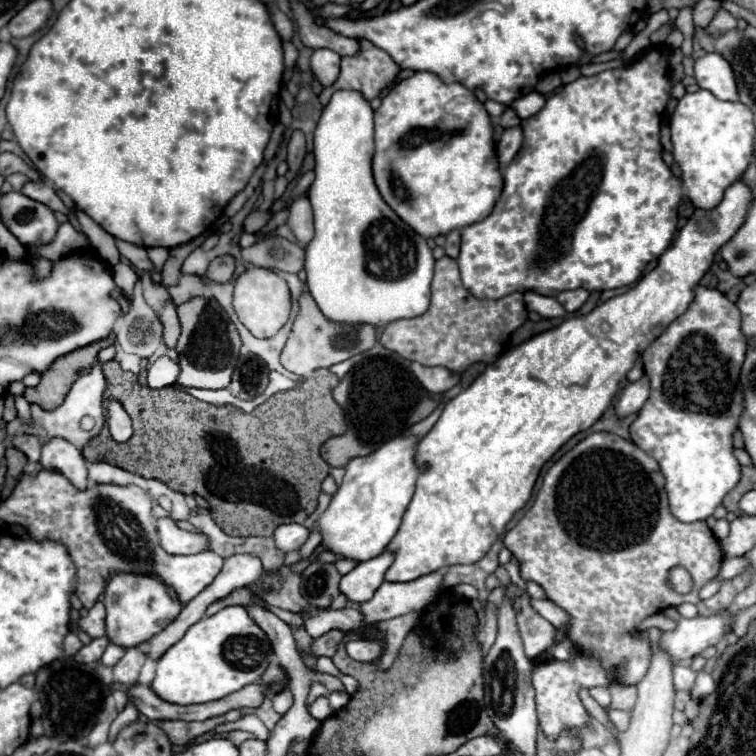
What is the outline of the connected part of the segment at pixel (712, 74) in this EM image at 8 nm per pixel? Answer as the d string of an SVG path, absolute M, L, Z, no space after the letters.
M707 53L695 59L695 79L701 89L711 91L717 99L737 101L737 85L729 63L719 53Z

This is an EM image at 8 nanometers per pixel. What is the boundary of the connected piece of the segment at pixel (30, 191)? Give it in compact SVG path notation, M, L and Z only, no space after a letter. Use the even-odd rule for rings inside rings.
M29 181L23 189L21 189L23 195L39 201L39 203L45 203L47 207L51 207L53 211L61 211L61 213L67 213L63 201L59 199L57 191L47 183L47 181Z

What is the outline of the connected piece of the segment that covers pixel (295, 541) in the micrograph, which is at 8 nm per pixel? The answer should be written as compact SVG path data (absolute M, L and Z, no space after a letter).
M297 523L279 525L279 527L273 531L275 547L277 547L279 551L283 551L283 553L295 551L297 547L301 547L307 537L309 537L309 529L307 529L305 525L297 525Z

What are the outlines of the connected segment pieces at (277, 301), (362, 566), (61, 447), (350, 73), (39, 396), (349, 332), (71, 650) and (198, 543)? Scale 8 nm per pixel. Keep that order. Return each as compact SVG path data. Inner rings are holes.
M247 267L237 279L233 289L233 309L239 321L259 339L273 337L289 319L291 313L291 293L285 283L275 271L263 267Z
M383 551L381 555L357 563L357 567L341 577L341 593L351 601L351 603L365 603L373 597L373 593L379 589L383 583L385 571L391 567L393 555L389 551Z
M57 437L57 439L51 439L49 443L45 443L39 463L43 469L65 475L81 491L85 491L89 487L85 459L83 459L81 451L65 439Z
M359 39L359 53L353 57L343 57L341 75L335 85L325 87L319 95L325 107L333 93L340 89L361 91L367 101L375 99L401 71L399 65L379 47L367 39Z
M111 333L107 339L59 357L49 367L49 371L41 375L41 383L37 387L25 389L25 399L29 403L41 405L47 411L53 411L53 407L59 407L65 401L65 395L69 393L69 387L77 381L77 377L81 377L85 371L89 371L89 367L97 363L97 353L113 343L115 335Z
M301 293L299 297L299 313L295 317L293 329L289 333L289 339L281 353L281 363L287 371L295 375L309 375L315 369L331 367L335 363L341 363L357 353L363 353L371 349L377 343L377 327L369 323L359 323L357 327L349 327L347 323L333 323L321 315L321 309L317 307L315 299L309 293Z
M69 631L69 633L65 635L65 641L63 641L63 651L65 651L65 655L71 657L71 655L75 655L79 649L81 649L81 641L79 641L79 637L77 637L75 633Z
M161 517L157 519L157 535L159 543L167 553L181 553L181 555L191 555L209 549L209 541L201 533L187 533L177 527L175 519Z

